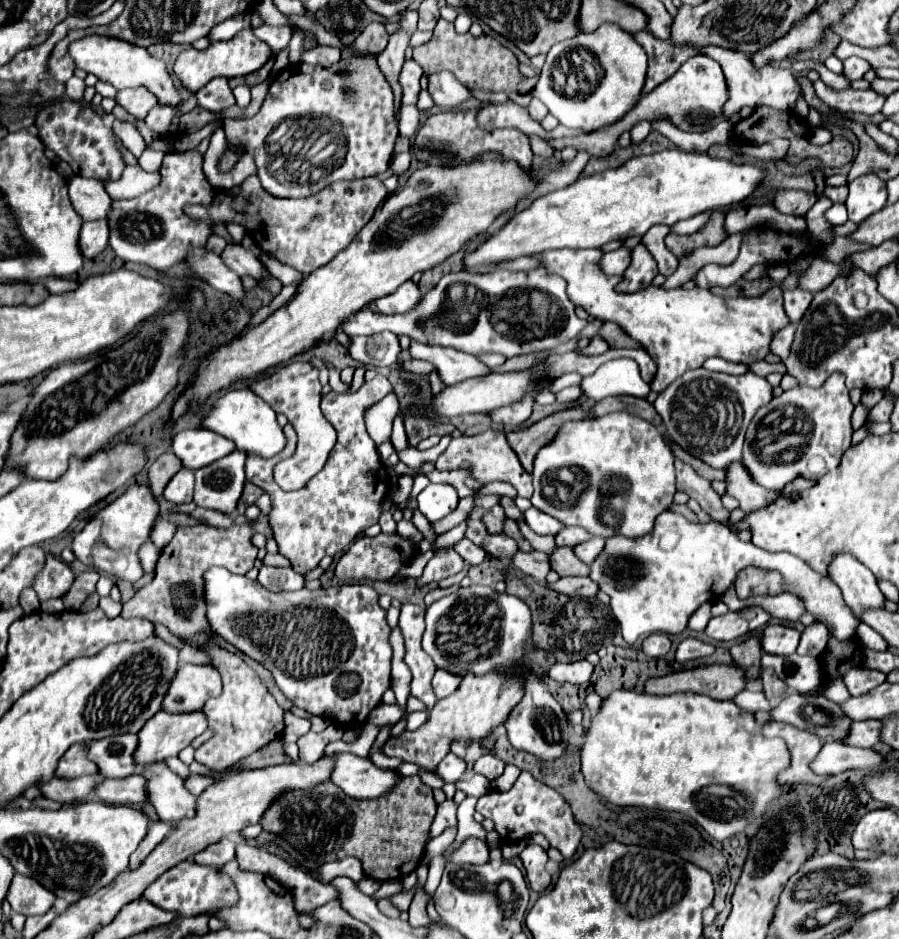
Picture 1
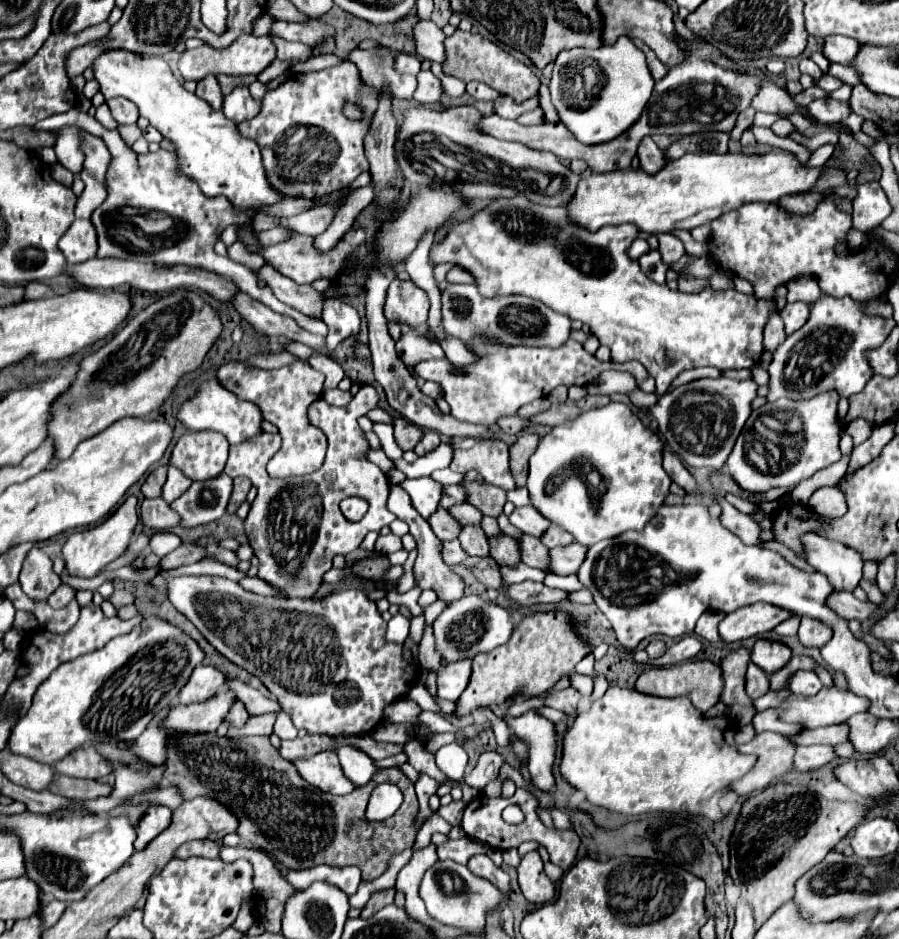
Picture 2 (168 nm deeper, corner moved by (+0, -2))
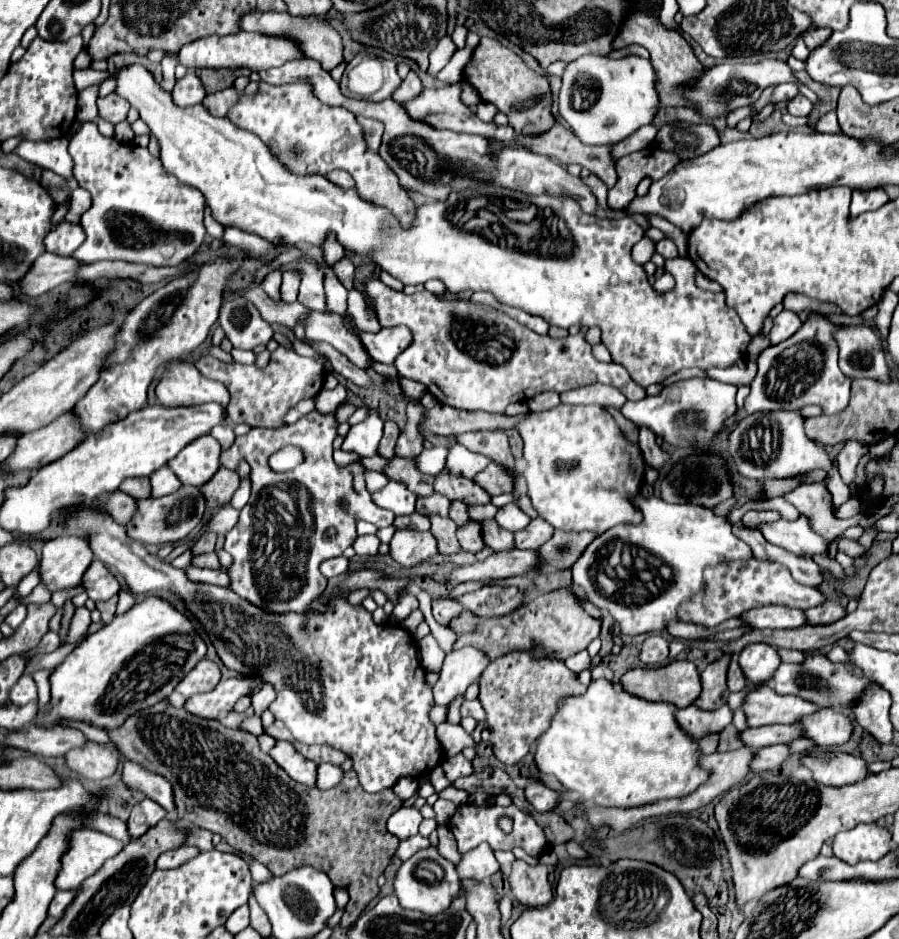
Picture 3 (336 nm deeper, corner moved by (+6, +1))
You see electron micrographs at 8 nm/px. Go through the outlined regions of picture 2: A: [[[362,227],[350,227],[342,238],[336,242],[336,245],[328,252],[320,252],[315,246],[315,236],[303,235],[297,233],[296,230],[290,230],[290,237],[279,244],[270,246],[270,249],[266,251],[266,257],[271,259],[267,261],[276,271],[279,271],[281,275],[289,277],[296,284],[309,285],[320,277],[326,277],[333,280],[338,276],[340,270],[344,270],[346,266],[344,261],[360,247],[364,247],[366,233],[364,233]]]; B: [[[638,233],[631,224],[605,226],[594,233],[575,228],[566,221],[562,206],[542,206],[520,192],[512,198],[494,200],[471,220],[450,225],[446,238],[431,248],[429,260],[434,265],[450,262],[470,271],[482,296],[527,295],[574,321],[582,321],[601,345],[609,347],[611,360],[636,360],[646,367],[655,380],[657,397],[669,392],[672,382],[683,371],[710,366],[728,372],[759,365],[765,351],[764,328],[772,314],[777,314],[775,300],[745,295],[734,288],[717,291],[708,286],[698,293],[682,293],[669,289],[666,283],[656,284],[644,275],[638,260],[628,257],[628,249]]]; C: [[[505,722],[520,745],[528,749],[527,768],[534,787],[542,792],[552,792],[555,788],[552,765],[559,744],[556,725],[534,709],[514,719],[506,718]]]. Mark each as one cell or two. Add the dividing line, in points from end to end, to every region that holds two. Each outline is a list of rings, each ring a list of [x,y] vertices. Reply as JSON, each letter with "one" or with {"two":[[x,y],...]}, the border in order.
{"A":"one","B":"one","C":"one"}

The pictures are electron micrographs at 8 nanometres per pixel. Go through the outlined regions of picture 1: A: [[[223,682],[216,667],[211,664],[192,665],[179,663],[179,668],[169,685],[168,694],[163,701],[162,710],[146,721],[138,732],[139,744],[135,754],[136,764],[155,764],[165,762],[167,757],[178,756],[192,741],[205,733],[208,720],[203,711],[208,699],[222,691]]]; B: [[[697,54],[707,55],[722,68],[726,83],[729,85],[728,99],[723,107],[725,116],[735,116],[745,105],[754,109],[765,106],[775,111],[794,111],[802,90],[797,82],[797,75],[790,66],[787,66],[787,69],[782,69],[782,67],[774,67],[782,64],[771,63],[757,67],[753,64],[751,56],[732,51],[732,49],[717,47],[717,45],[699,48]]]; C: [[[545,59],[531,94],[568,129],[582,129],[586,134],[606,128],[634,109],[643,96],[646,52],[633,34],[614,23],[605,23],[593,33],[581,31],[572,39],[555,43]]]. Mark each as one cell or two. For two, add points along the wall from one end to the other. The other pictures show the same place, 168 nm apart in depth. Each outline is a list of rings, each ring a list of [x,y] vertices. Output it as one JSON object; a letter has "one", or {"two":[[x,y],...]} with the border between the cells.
{"A":{"two":[[202,709],[199,708],[188,712],[168,712],[162,710]]},"B":"one","C":"one"}

